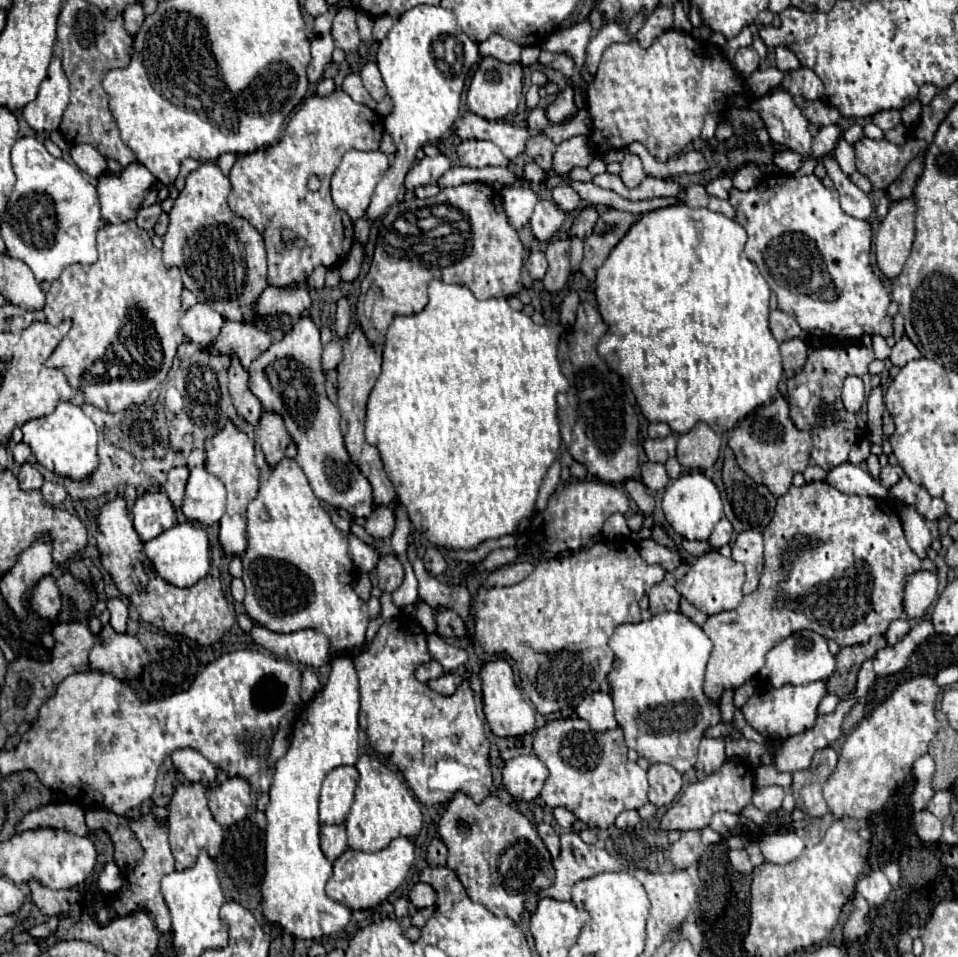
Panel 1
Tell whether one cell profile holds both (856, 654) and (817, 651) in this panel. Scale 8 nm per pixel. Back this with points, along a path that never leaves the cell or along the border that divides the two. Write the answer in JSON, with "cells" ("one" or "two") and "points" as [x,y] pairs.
{"cells":"two","points":[[834,655],[836,665]]}

